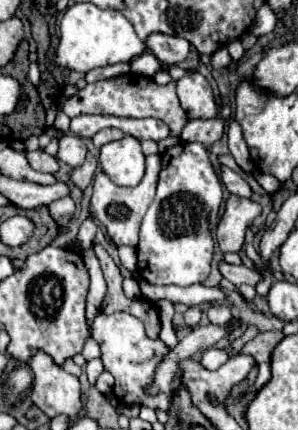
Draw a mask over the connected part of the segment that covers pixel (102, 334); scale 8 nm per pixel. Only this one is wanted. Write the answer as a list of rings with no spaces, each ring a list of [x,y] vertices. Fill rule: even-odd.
[[[100,312],[92,322],[92,338],[100,344],[104,368],[116,378],[114,394],[120,404],[128,404],[128,406],[138,404],[154,410],[168,410],[168,404],[172,404],[172,396],[176,396],[176,390],[168,394],[164,392],[152,396],[146,392],[148,384],[152,384],[152,372],[144,374],[144,364],[152,366],[156,362],[156,348],[168,348],[160,338],[156,340],[148,338],[144,332],[144,324],[126,312],[114,312],[108,316]]]

